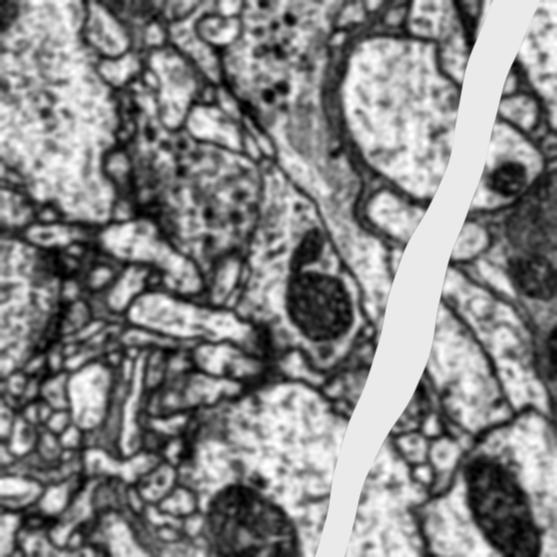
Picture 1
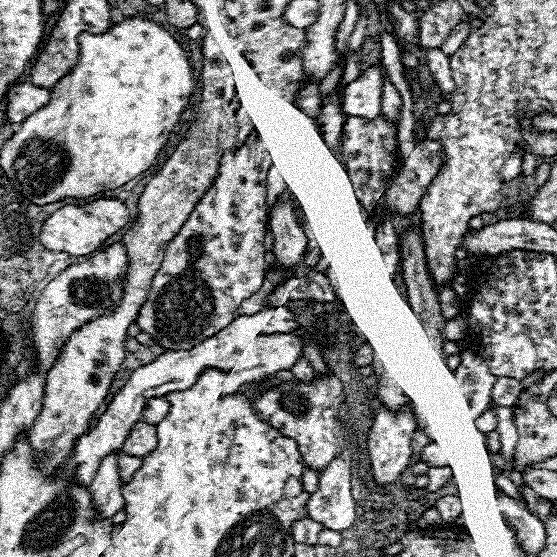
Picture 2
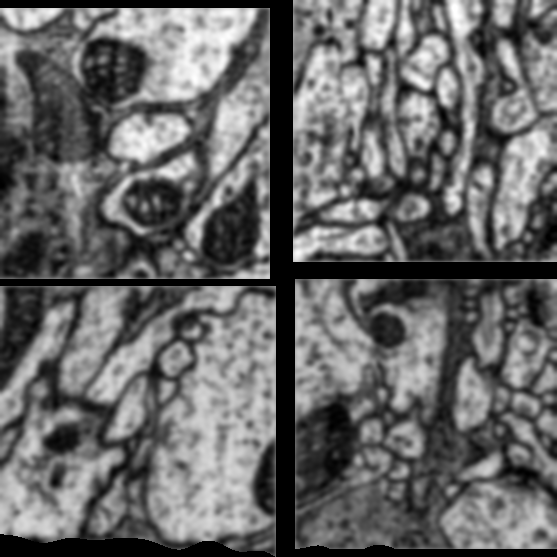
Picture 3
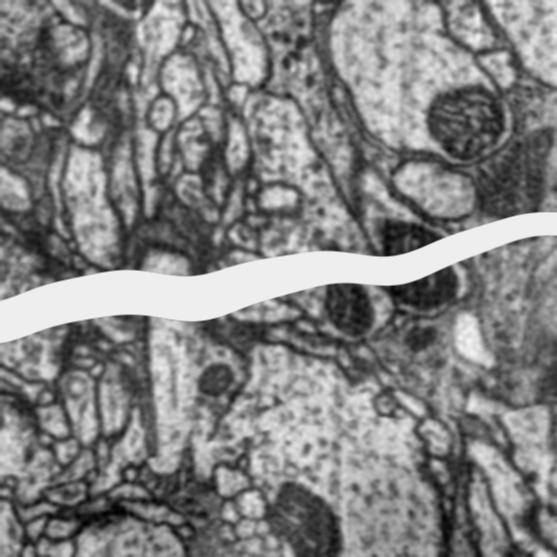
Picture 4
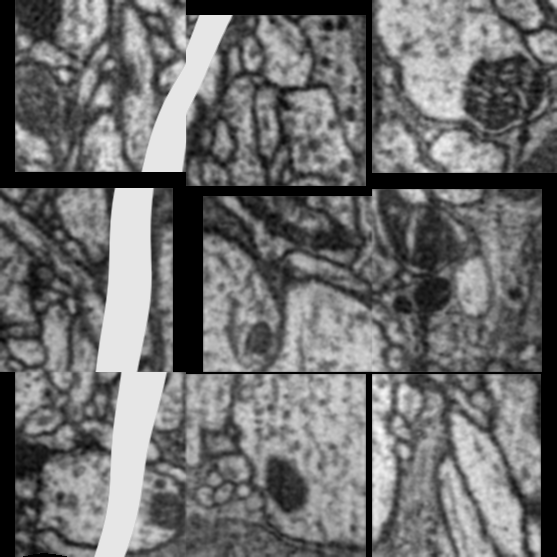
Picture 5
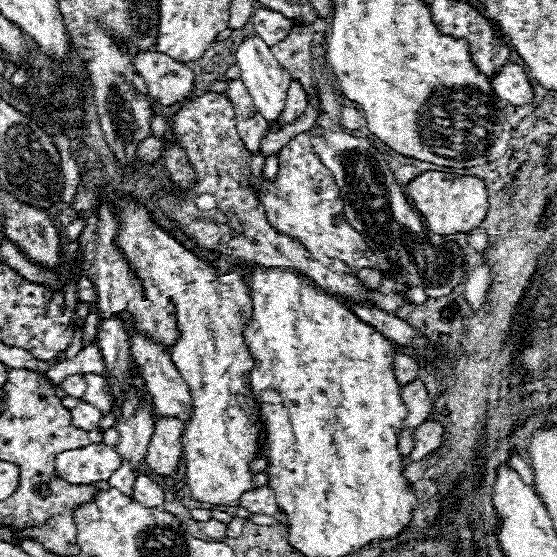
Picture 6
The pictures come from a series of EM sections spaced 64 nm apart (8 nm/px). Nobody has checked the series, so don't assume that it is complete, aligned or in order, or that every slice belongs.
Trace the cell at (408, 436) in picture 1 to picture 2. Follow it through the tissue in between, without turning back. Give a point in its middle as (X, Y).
(142, 439)

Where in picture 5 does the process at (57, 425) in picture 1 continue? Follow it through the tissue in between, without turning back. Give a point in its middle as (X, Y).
(29, 352)

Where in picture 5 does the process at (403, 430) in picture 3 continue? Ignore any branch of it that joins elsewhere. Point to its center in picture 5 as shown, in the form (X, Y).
(219, 445)

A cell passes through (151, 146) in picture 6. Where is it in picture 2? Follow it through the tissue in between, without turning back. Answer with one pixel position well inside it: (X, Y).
(391, 103)

